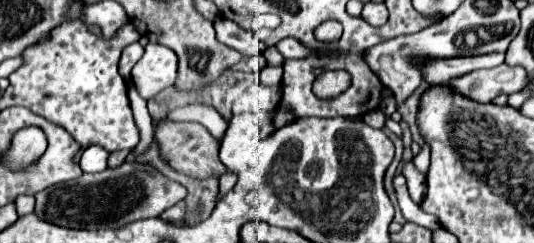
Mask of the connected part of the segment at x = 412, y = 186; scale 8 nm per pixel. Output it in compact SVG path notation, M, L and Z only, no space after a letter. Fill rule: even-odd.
M413 161L403 166L402 174L406 178L406 184L411 199L421 204L427 192L426 177L414 166Z

